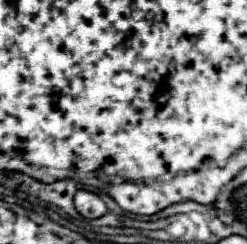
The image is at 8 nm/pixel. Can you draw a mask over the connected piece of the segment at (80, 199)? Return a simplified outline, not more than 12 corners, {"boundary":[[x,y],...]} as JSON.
{"boundary":[[79,190],[75,208],[85,218],[107,214],[99,194]]}

